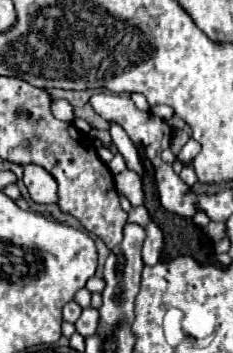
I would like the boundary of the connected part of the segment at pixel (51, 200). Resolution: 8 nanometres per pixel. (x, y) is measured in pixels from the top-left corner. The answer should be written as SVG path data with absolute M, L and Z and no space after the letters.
M35 164L25 166L23 182L25 182L33 202L37 202L37 204L55 204L57 202L57 182L45 168L35 166Z

